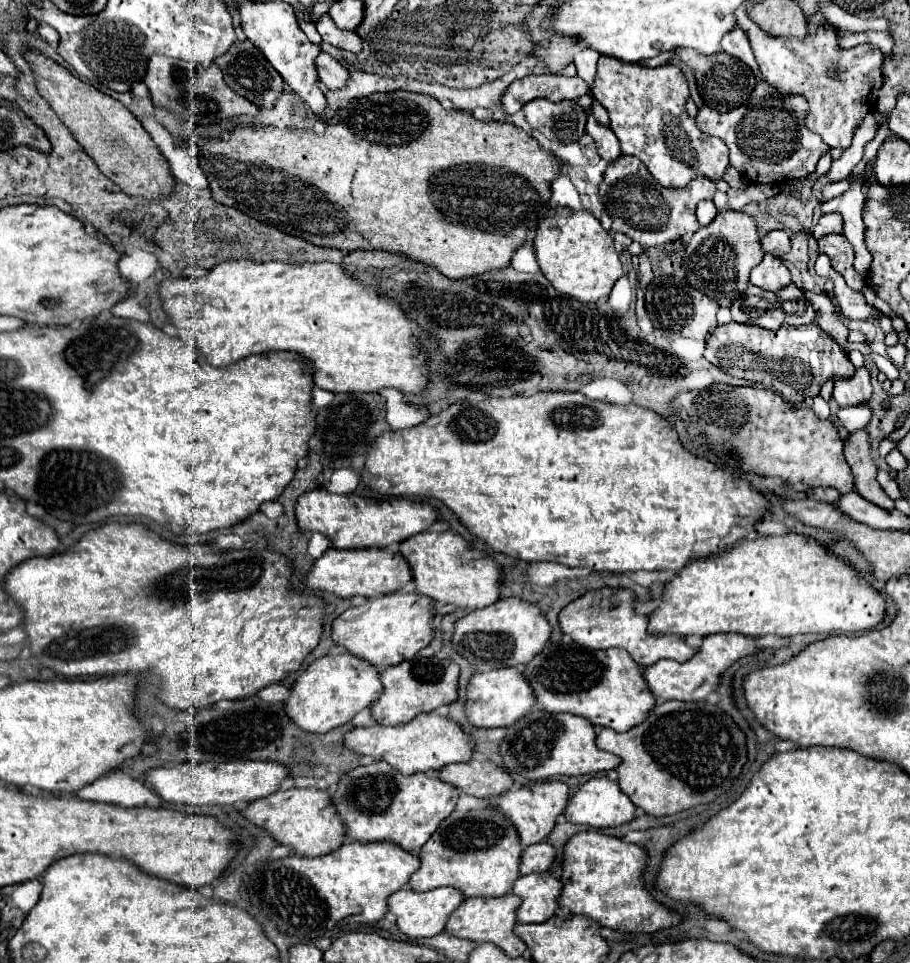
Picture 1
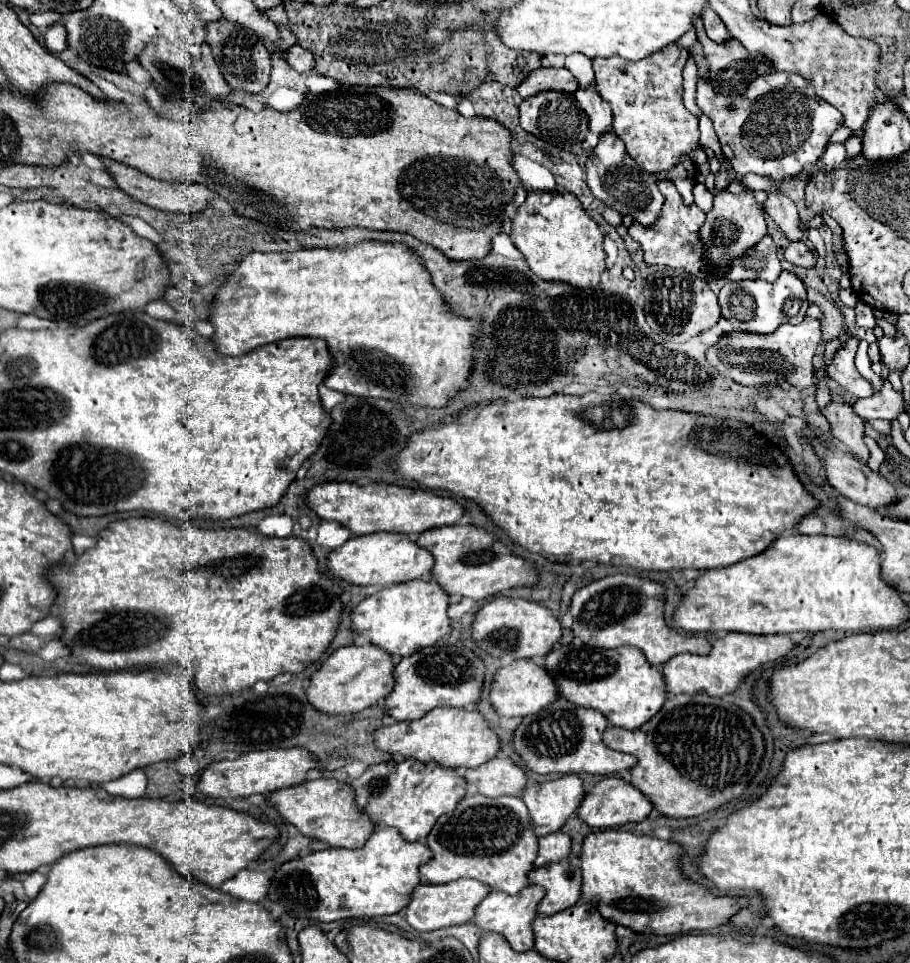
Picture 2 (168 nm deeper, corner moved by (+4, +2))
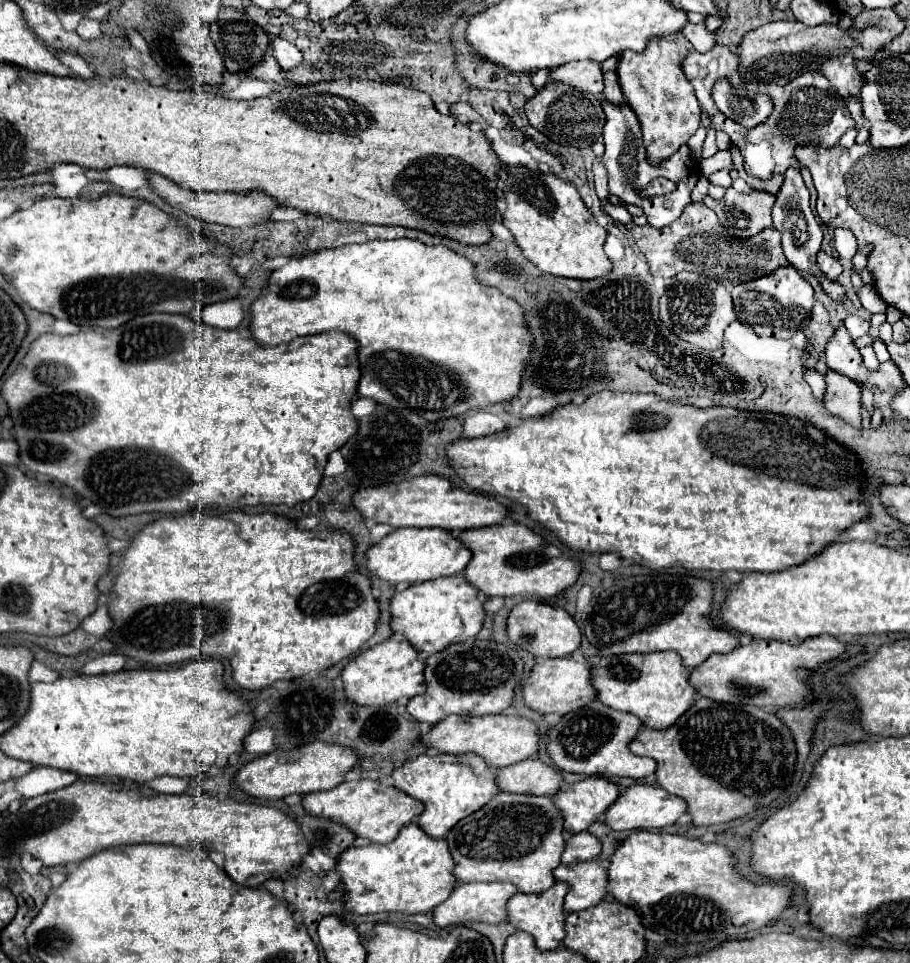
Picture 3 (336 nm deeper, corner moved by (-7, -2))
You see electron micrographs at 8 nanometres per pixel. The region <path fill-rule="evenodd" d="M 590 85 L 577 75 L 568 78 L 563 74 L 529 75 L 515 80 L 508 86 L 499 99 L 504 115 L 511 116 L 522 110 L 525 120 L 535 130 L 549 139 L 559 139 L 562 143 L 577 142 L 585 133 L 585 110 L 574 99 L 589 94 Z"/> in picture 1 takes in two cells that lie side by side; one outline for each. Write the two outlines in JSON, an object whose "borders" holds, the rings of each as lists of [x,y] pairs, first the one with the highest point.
{"borders":[[[[563,74],[529,75],[515,80],[508,86],[499,99],[504,115],[511,116],[523,109],[524,104],[536,99],[551,102],[573,101],[589,94],[590,85],[577,75],[568,78]]],[[[536,99],[524,104],[522,109],[525,120],[535,130],[549,139],[559,139],[562,143],[577,142],[585,133],[585,110],[570,100],[551,102],[547,99]]]]}

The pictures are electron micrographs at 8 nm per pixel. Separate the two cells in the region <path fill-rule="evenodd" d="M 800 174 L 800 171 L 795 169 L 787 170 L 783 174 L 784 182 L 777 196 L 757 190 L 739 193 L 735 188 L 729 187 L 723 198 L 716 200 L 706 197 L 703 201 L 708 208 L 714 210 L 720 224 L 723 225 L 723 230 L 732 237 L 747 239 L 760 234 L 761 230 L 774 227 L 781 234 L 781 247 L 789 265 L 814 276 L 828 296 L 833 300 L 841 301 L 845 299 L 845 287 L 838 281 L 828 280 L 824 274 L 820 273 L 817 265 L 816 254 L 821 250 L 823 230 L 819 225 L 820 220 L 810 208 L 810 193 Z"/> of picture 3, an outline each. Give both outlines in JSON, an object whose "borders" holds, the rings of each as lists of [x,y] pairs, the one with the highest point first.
{"borders":[[[[789,169],[783,174],[784,182],[775,196],[775,204],[772,207],[773,227],[781,234],[781,247],[789,265],[814,276],[828,296],[833,300],[841,301],[845,299],[845,287],[838,281],[828,280],[820,273],[817,265],[816,254],[821,250],[823,230],[819,225],[820,220],[810,208],[810,193],[800,174],[800,171],[795,169]]],[[[727,188],[723,198],[706,197],[703,200],[718,215],[723,230],[738,239],[747,239],[761,230],[773,228],[772,207],[775,196],[772,193],[753,190],[739,193]]]]}

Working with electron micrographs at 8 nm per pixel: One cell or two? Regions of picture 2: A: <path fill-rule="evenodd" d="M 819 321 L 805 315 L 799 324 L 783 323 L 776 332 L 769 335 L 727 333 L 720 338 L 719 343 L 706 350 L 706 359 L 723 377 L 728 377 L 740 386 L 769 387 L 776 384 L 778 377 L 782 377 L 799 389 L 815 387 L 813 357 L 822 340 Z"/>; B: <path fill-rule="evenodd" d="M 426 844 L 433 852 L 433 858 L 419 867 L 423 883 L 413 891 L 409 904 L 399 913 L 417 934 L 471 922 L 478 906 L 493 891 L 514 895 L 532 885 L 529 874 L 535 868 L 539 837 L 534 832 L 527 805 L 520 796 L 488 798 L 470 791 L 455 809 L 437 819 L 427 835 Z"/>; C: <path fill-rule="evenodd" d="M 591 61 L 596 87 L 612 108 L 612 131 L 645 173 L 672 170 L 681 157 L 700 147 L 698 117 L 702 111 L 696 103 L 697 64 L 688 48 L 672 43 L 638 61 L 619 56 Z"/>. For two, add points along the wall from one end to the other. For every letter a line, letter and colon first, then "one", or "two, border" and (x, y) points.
A: one
B: two, border (423, 882), (444, 883), (460, 878), (474, 878), (490, 885), (494, 890)
C: two, border (689, 54), (681, 72), (681, 99), (684, 106), (694, 115), (698, 116)

